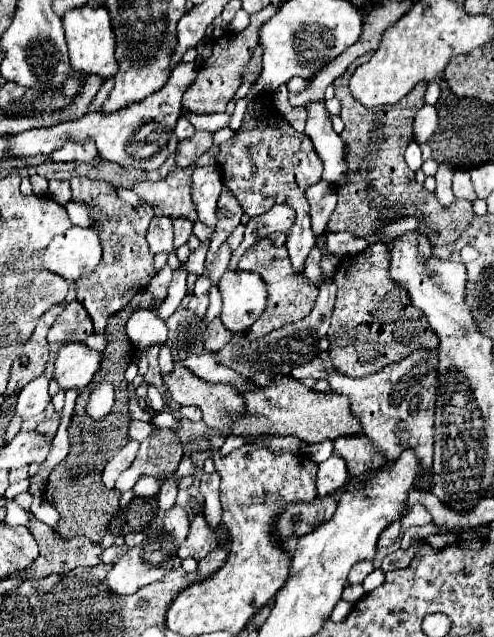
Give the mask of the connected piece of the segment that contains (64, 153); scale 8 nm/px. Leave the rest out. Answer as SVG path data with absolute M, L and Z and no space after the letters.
M66 141L60 149L54 151L54 161L92 161L98 159L98 152L93 141L77 143Z

